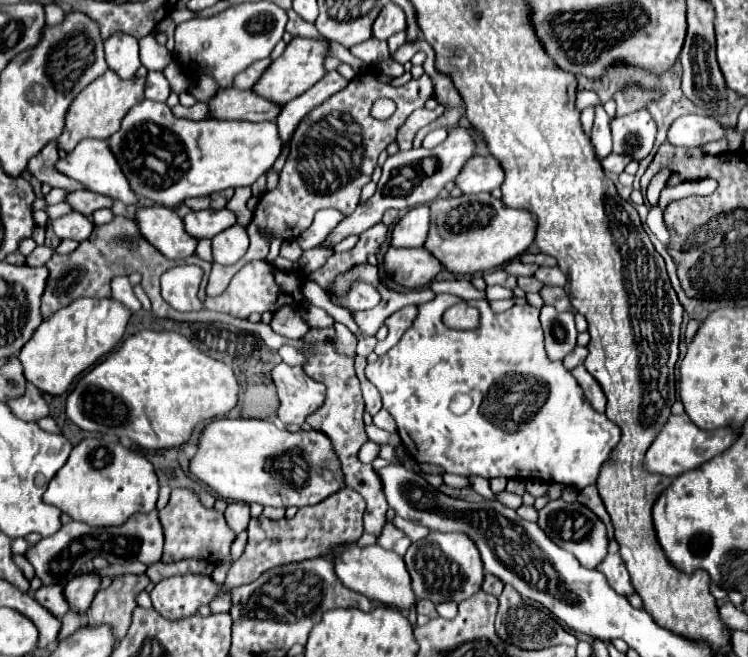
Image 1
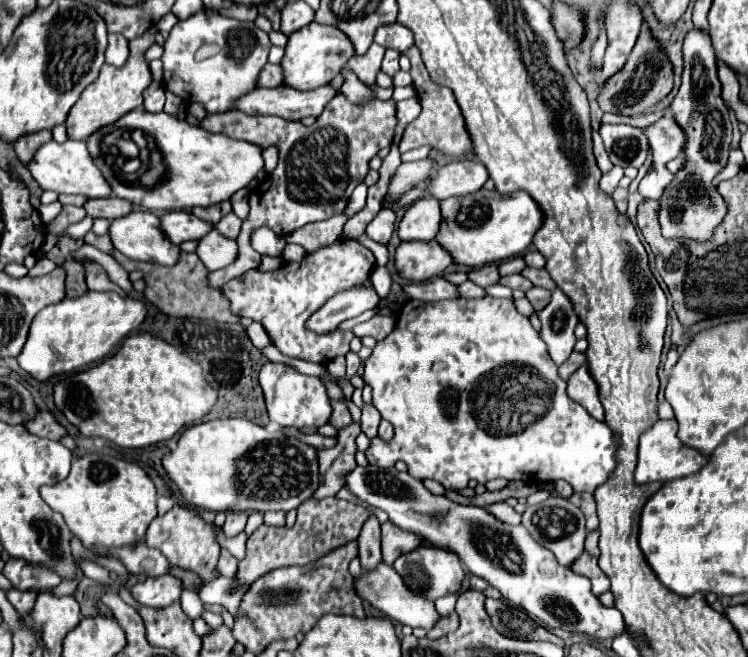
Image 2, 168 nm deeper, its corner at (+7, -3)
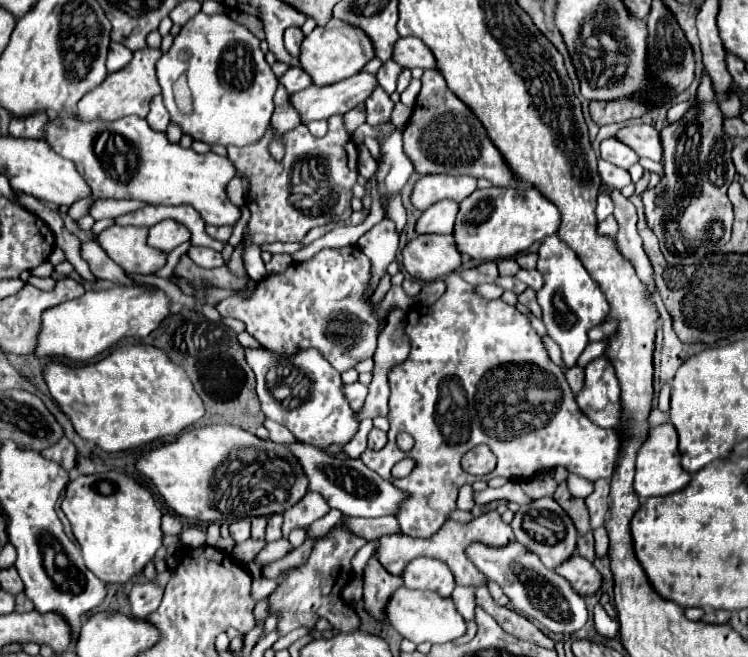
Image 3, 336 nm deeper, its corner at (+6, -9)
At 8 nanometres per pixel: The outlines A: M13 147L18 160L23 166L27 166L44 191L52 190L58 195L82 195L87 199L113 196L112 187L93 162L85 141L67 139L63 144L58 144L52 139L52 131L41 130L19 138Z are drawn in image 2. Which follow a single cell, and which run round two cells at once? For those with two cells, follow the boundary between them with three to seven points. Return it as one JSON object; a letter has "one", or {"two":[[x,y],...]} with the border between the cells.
{"A":{"two":[[51,139],[46,141],[36,151],[27,165]]}}

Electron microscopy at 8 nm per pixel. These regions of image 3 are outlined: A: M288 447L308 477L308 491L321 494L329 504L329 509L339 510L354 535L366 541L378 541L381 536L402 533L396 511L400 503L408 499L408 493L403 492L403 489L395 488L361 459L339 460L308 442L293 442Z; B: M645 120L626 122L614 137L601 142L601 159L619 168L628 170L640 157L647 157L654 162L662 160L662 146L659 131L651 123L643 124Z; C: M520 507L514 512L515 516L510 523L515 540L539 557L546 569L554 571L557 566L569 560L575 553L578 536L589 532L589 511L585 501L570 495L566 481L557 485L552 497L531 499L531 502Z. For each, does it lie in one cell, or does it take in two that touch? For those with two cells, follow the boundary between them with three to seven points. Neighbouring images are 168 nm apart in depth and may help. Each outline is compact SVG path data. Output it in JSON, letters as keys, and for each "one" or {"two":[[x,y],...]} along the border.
{"A":{"two":[[395,515],[388,514],[377,517],[345,516],[343,518]]},"B":{"two":[[614,136],[628,145],[639,157]]},"C":{"two":[[552,497],[568,515],[580,534]]}}

